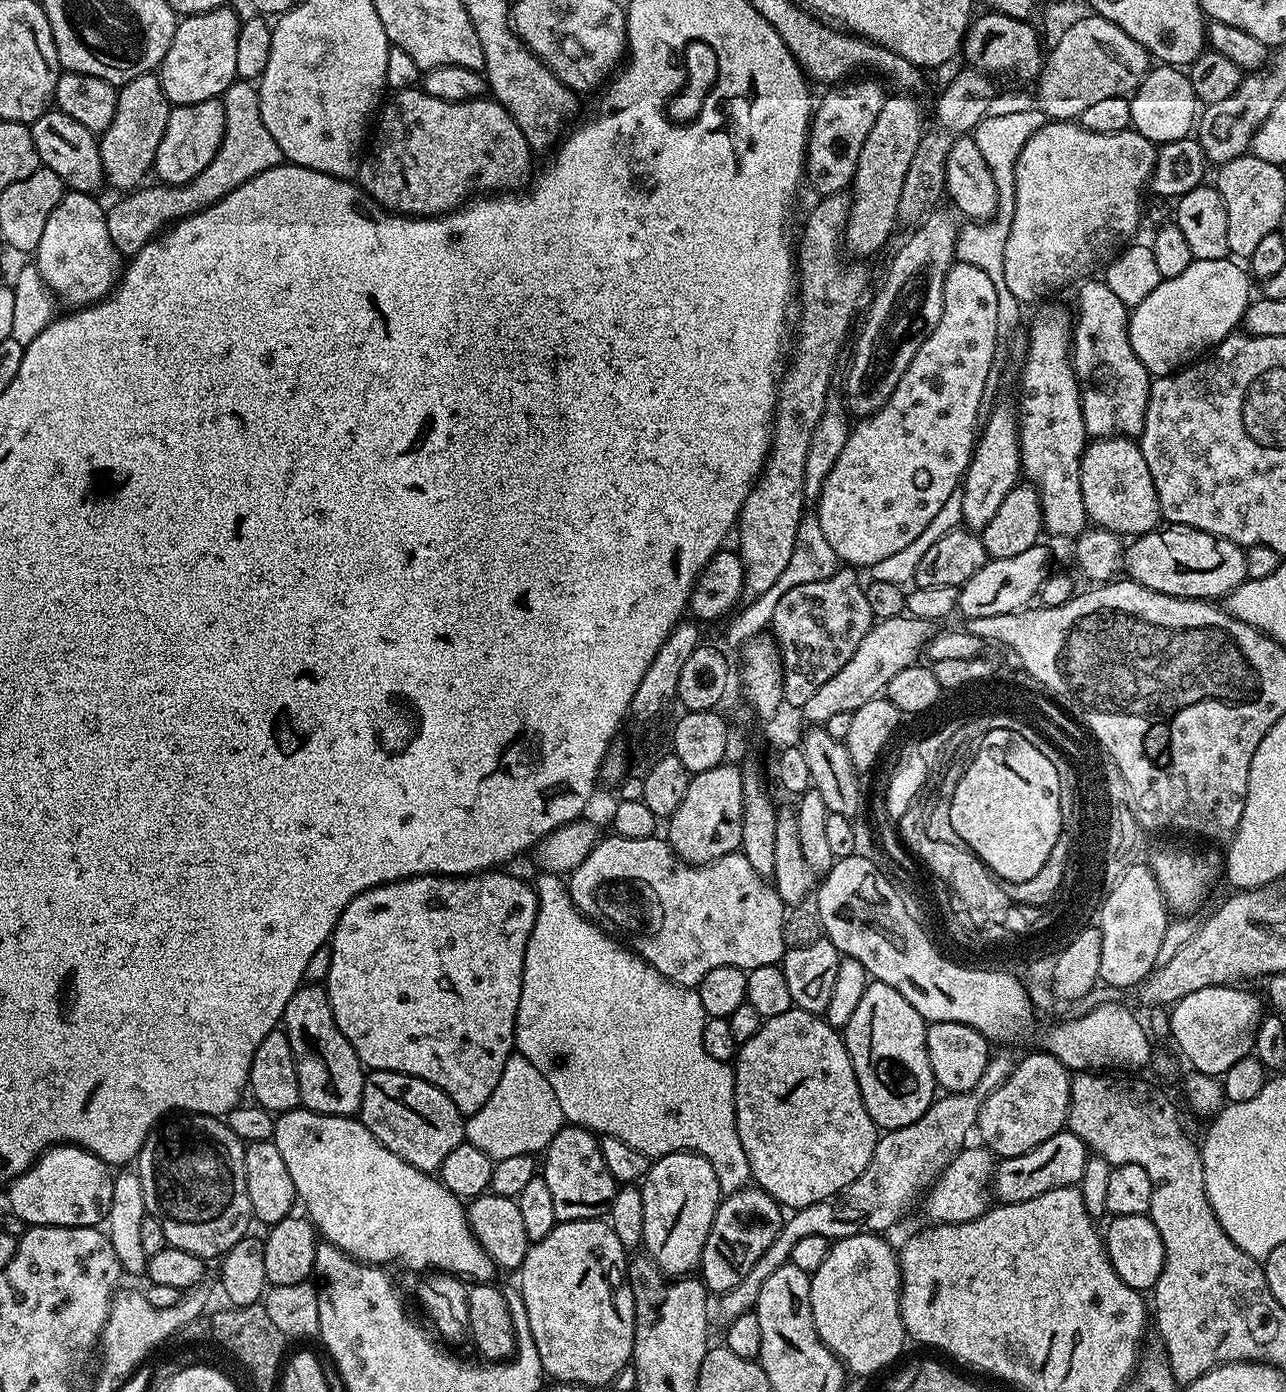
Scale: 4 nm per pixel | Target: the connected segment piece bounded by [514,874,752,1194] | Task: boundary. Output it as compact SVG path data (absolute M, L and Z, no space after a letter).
M540 874L534 880L538 910L534 918L534 930L530 930L530 938L526 942L524 955L524 973L522 974L522 994L518 1002L516 1015L515 1051L530 1060L531 1065L543 1074L554 1090L555 1097L562 1108L562 1114L569 1125L587 1128L600 1136L613 1136L626 1146L646 1154L650 1158L659 1158L671 1152L696 1152L710 1166L714 1166L714 1174L718 1174L721 1193L736 1192L740 1188L749 1187L752 1180L750 1162L746 1162L746 1150L742 1150L742 1142L738 1138L736 1125L736 1095L734 1094L734 1068L731 1063L723 1064L710 1054L706 1054L706 1046L700 1041L704 1033L704 1008L700 1004L700 993L696 988L686 988L668 980L654 966L650 966L641 956L629 950L623 943L609 936L603 928L596 927L587 920L574 906L568 893L567 883L556 874Z

